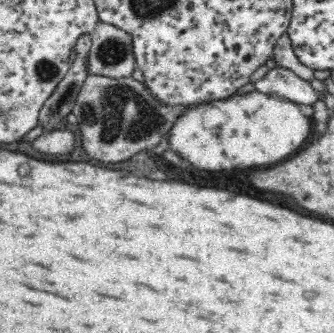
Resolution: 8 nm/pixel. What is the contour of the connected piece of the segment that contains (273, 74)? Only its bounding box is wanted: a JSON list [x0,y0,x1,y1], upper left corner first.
[254,66,318,106]

